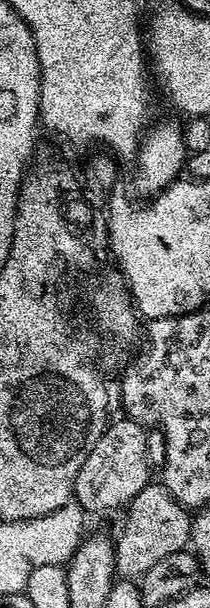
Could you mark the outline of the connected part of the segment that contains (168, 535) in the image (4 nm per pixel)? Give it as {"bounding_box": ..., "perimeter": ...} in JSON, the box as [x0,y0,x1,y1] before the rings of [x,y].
{"bounding_box":[114,481,192,577],"perimeter":[[[151,481],[146,484],[144,489],[140,489],[140,493],[136,493],[136,497],[128,504],[125,508],[124,514],[126,514],[126,520],[122,523],[122,532],[119,535],[116,535],[116,542],[114,544],[114,565],[117,571],[117,574],[122,577],[141,577],[145,571],[152,569],[152,565],[156,565],[156,561],[160,561],[163,557],[168,557],[172,553],[183,550],[190,542],[190,521],[192,518],[191,512],[187,508],[182,507],[175,501],[172,497],[172,493],[168,488],[165,487],[161,482]]]}

